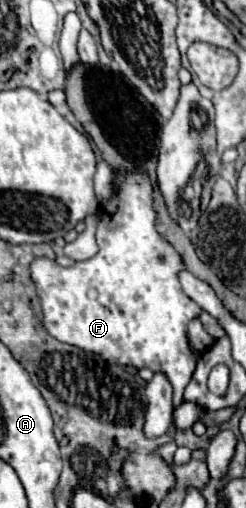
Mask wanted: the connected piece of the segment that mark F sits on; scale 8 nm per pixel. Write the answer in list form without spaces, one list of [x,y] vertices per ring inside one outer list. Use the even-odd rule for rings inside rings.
[[[132,168],[124,178],[114,178],[116,192],[106,200],[98,212],[96,242],[98,254],[90,260],[76,262],[70,268],[58,266],[54,260],[36,258],[32,262],[32,280],[40,296],[44,312],[44,328],[50,336],[64,344],[78,346],[86,352],[96,352],[104,360],[118,362],[122,366],[150,368],[152,372],[164,372],[174,386],[174,406],[182,402],[186,384],[196,368],[196,356],[188,346],[188,322],[202,314],[200,306],[192,302],[178,280],[178,274],[186,270],[182,256],[176,248],[160,236],[156,230],[158,212],[154,208],[154,182],[144,168]]]

